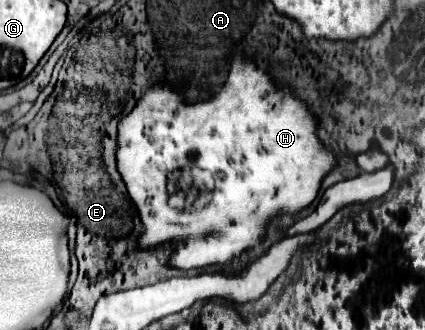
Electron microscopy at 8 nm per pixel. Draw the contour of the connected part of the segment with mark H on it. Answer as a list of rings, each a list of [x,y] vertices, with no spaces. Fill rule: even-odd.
[[[240,55],[234,57],[234,63],[232,63],[232,69],[230,69],[230,75],[228,75],[228,81],[226,81],[222,93],[218,93],[210,101],[204,101],[204,103],[198,103],[198,105],[184,105],[182,97],[176,91],[172,91],[170,87],[166,87],[166,85],[148,87],[146,95],[136,103],[132,113],[120,121],[118,153],[116,153],[116,157],[118,157],[118,171],[120,171],[124,183],[128,187],[128,193],[130,193],[132,201],[136,203],[136,207],[140,211],[140,219],[142,219],[142,225],[144,225],[144,233],[140,235],[140,245],[154,247],[154,245],[162,245],[162,243],[168,243],[168,241],[178,241],[178,251],[174,251],[174,255],[170,259],[170,265],[178,267],[178,269],[194,269],[194,267],[208,267],[208,265],[218,265],[218,263],[234,261],[244,249],[254,247],[260,241],[260,237],[264,233],[264,227],[266,227],[266,223],[268,223],[268,219],[272,215],[276,215],[280,211],[284,211],[284,213],[298,213],[300,209],[310,205],[316,199],[316,195],[318,195],[322,177],[334,167],[334,157],[318,141],[318,137],[316,137],[316,121],[308,113],[306,105],[302,101],[294,99],[292,93],[288,95],[288,93],[278,91],[268,75],[264,75],[262,71],[256,71],[256,67],[252,63],[248,63],[248,61],[244,61],[244,57],[240,57]],[[186,165],[196,165],[200,169],[212,169],[214,171],[216,187],[214,187],[210,203],[204,209],[198,209],[198,211],[180,211],[180,209],[170,209],[170,205],[168,205],[168,191],[166,191],[168,173],[170,173],[170,169],[180,169],[180,167],[186,167]]]

